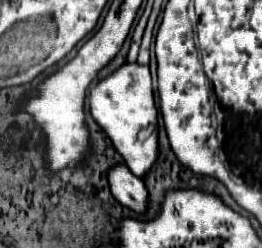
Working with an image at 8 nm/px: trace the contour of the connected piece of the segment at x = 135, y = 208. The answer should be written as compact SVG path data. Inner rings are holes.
M124 164L114 166L108 174L108 180L110 180L112 194L116 196L116 200L122 206L130 208L136 214L146 214L148 190L146 190L144 182L128 170L128 166L124 166Z

